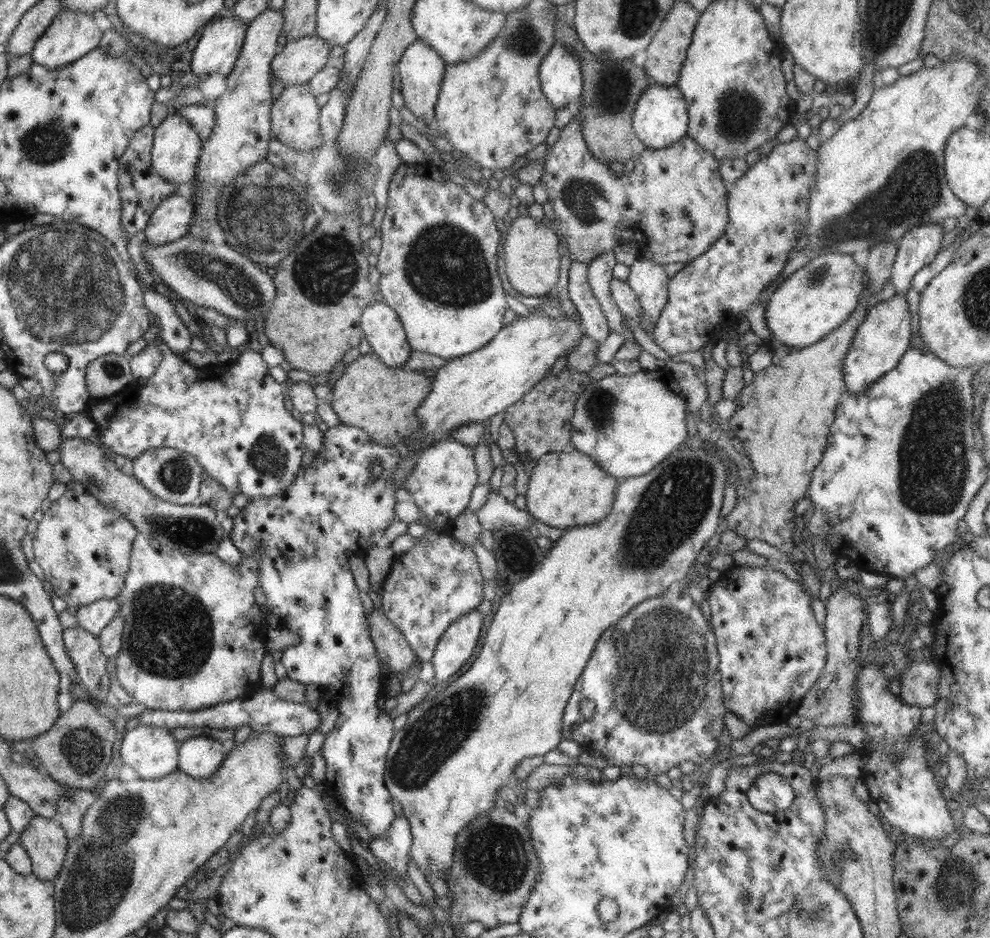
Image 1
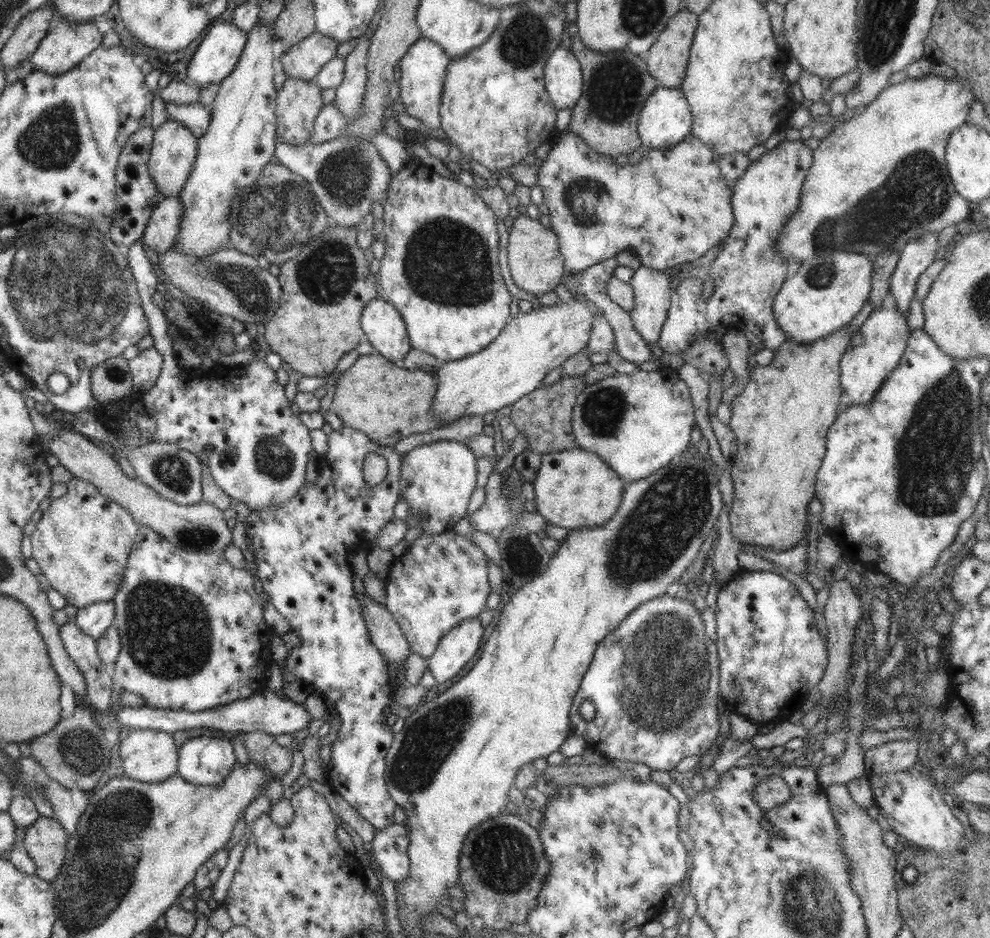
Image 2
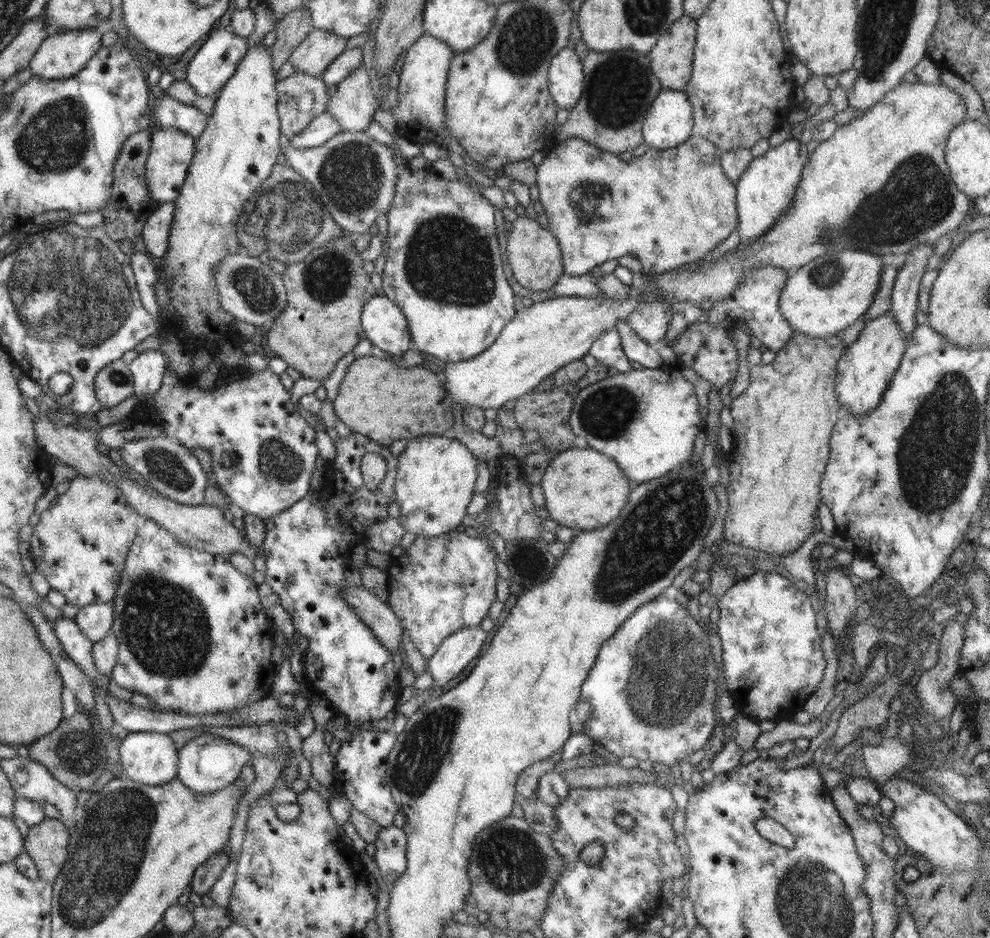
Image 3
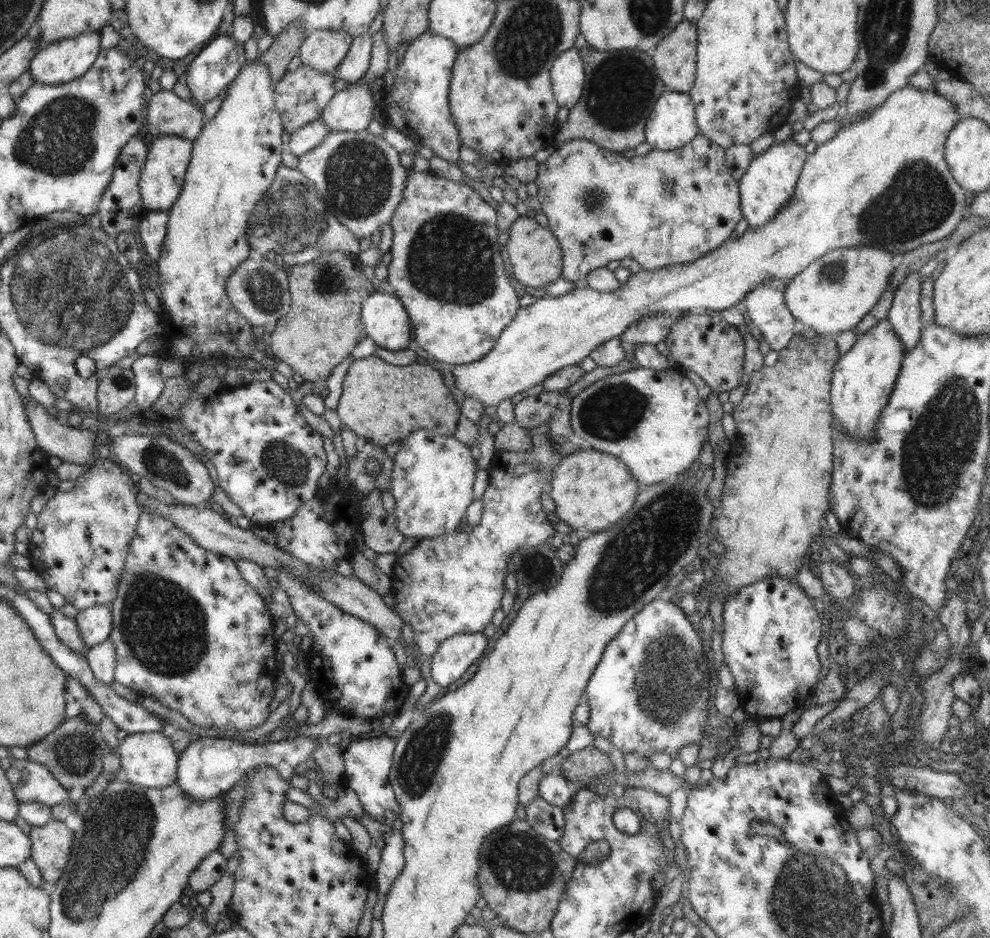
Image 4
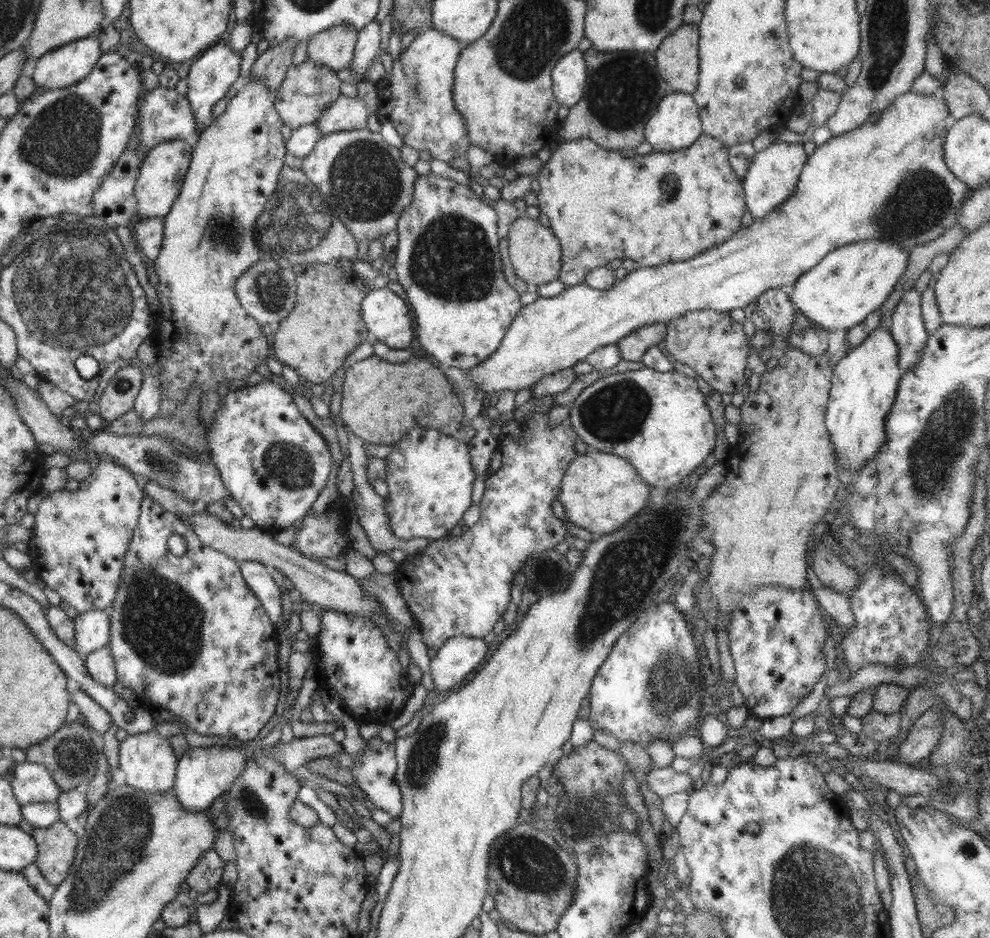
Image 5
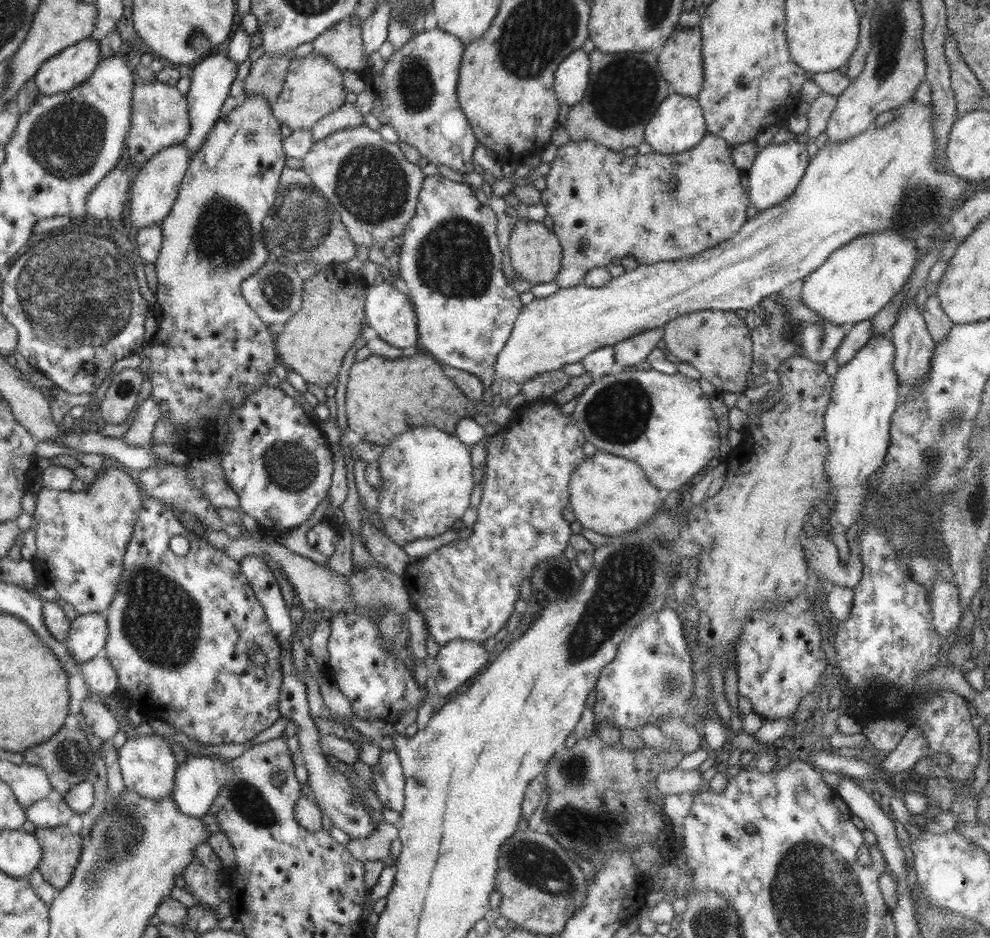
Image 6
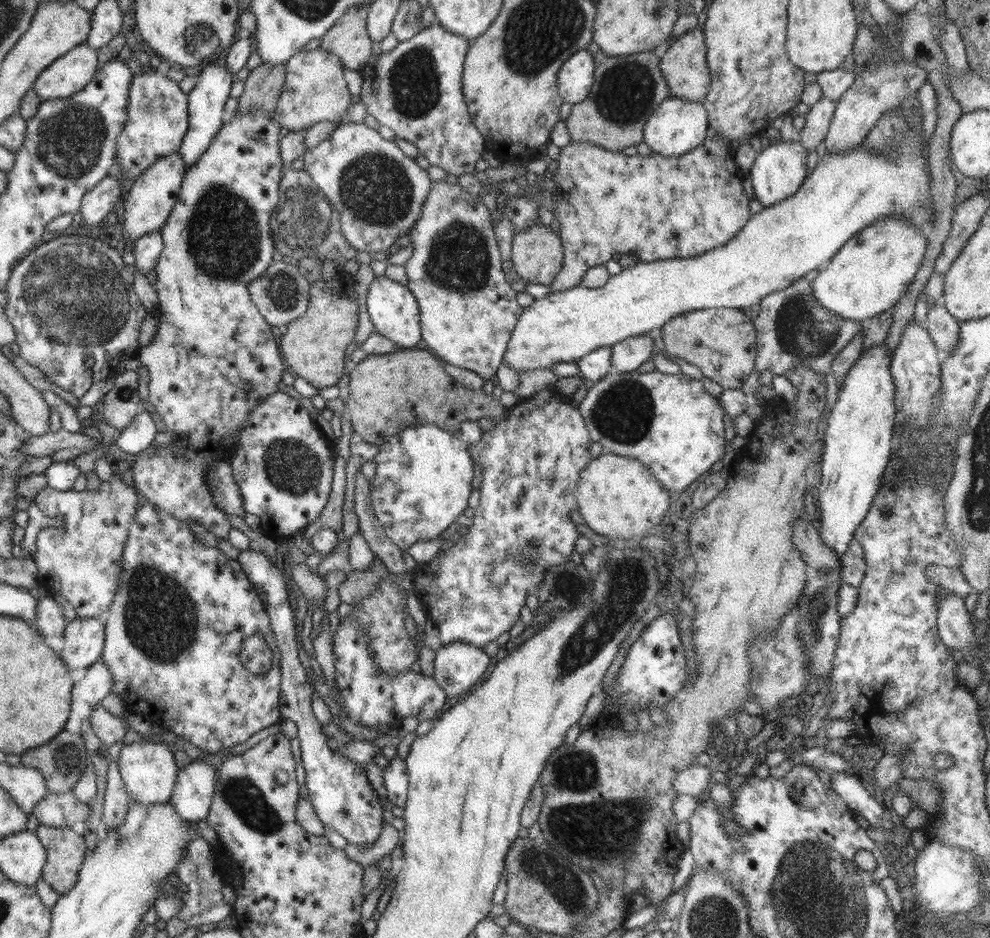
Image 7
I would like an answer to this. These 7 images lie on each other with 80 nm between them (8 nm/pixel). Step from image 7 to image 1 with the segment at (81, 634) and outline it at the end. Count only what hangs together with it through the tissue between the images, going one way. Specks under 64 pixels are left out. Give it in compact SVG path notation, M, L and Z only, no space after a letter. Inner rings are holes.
M100 599L77 609L79 626L98 636L102 629L119 612L119 602L114 599Z

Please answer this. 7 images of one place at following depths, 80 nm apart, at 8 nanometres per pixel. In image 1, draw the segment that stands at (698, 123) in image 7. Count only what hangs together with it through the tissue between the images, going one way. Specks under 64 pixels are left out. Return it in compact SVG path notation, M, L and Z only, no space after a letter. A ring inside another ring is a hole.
M652 83L639 96L632 115L635 135L650 149L670 146L686 136L688 130L687 104L677 86Z

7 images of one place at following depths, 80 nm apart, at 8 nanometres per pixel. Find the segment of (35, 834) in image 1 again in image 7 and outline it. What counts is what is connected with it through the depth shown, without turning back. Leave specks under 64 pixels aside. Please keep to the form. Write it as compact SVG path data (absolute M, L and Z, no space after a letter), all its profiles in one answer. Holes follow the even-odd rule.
M39 824L35 833L47 854L41 879L60 894L68 892L76 884L86 858L88 847L84 837L71 827L54 828L44 824Z

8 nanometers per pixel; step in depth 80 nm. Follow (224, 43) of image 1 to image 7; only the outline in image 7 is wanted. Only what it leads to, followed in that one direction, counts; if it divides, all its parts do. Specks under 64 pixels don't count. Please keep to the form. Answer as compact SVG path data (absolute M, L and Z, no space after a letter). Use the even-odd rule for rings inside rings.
M224 62L209 63L201 70L198 82L187 94L189 125L181 147L178 149L187 170L206 152L218 129L224 124L222 113L224 104L230 96L230 87L234 79L231 70Z

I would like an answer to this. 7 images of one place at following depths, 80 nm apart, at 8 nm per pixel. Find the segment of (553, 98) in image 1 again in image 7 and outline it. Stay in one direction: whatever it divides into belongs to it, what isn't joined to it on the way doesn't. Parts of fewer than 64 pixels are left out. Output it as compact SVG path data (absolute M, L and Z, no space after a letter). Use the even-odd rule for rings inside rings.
M587 49L575 52L557 72L557 89L563 102L582 102L594 82L594 59Z

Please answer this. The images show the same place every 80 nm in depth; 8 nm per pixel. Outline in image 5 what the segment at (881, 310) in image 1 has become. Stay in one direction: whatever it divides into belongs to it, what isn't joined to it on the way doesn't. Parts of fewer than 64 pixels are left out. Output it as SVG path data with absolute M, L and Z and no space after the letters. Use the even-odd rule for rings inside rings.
M885 327L876 328L835 364L825 425L835 446L837 469L855 471L878 456L878 449L886 442L885 418L894 404L902 373L898 345Z

